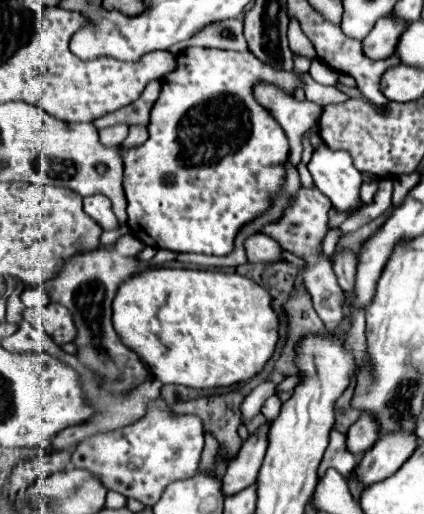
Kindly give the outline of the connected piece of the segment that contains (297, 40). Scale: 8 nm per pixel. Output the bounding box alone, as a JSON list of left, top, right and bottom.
[288,20,316,60]

